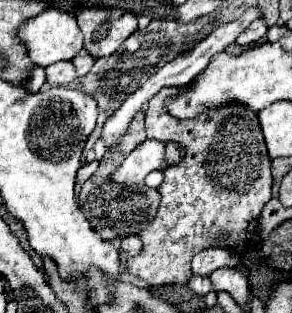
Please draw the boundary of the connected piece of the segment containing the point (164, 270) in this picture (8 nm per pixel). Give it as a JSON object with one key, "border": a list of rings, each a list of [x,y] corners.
{"border":[[[162,88],[156,96],[150,98],[146,110],[146,132],[154,140],[178,142],[184,146],[186,156],[180,164],[170,166],[164,176],[164,184],[158,188],[162,202],[156,218],[150,222],[148,230],[142,230],[138,236],[144,244],[142,254],[126,260],[126,270],[152,286],[166,284],[186,284],[192,276],[190,262],[192,258],[206,248],[226,248],[236,250],[240,256],[254,248],[258,234],[258,220],[264,204],[272,198],[272,174],[270,174],[270,156],[266,154],[264,138],[258,126],[258,114],[246,110],[244,106],[222,106],[222,110],[210,110],[210,114],[198,114],[192,120],[178,120],[166,112],[166,96],[178,94],[180,88]]]}

